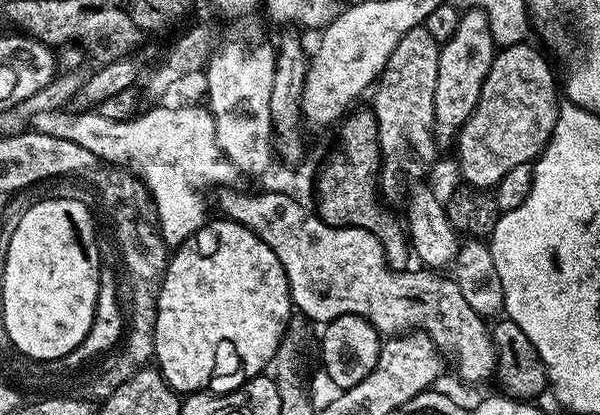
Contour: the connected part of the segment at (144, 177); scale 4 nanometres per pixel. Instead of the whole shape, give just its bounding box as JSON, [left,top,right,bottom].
[30,106,238,248]

